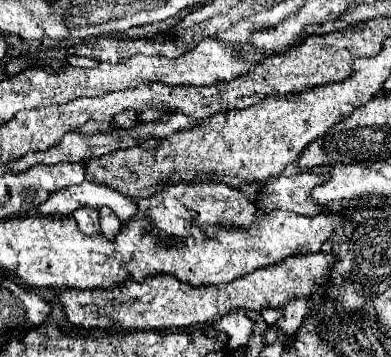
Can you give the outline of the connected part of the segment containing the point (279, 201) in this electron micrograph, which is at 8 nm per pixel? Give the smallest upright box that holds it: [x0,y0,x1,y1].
[258,174,326,214]

